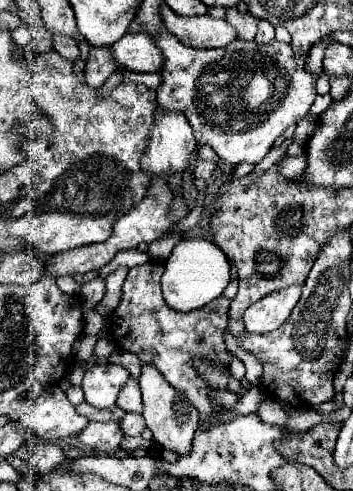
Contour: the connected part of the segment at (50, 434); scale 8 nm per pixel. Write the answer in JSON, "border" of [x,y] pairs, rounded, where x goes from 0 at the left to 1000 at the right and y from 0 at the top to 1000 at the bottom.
{"border":[[[142,786],[130,798],[119,798],[119,807],[108,807],[108,815],[96,815],[74,839],[74,864],[108,892],[153,900],[181,888],[227,884],[249,855],[215,843],[210,827],[164,786]]]}

